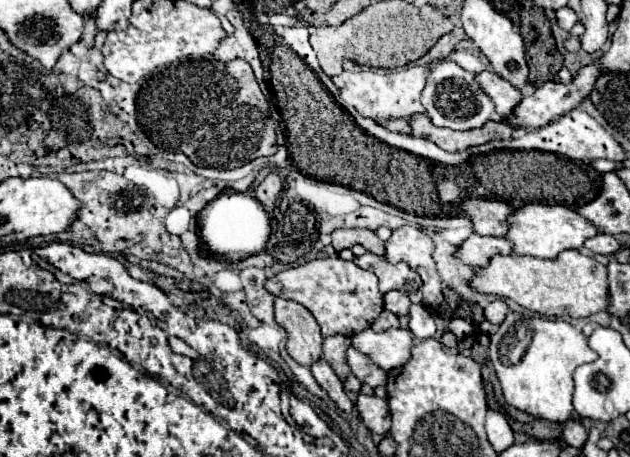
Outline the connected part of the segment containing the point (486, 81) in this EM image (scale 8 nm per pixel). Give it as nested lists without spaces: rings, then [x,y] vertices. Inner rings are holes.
[[[488,69],[482,73],[476,73],[474,81],[494,101],[494,109],[500,117],[504,117],[504,113],[508,113],[508,109],[512,109],[512,105],[516,105],[516,101],[520,101],[522,97],[518,89],[514,89],[512,85],[508,85],[508,81],[496,77],[496,73]]]

